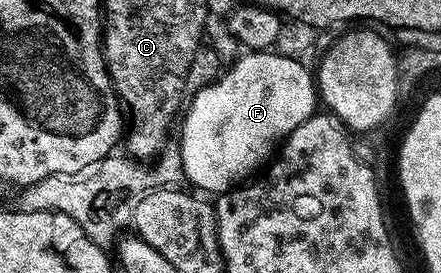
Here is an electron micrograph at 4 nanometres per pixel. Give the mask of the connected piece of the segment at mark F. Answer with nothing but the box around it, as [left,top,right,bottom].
[181,51,316,194]

